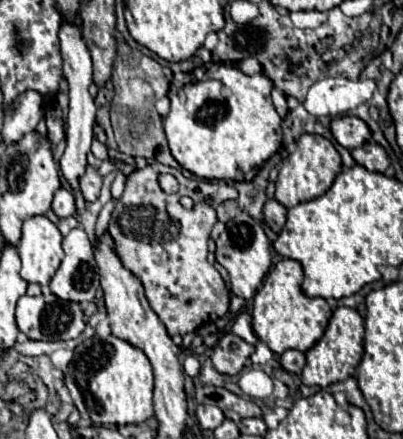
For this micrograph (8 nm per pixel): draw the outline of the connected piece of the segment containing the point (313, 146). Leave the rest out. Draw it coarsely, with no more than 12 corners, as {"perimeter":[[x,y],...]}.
{"perimeter":[[303,134],[279,170],[285,208],[325,194],[341,156],[323,136]]}

